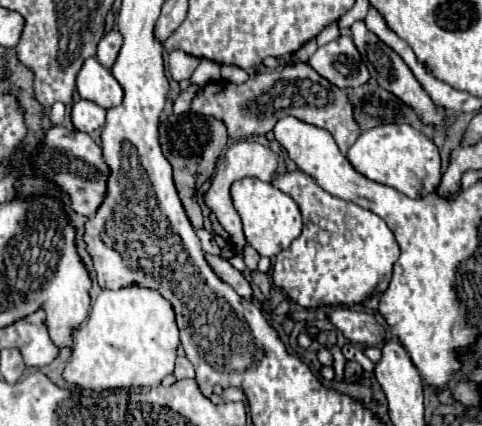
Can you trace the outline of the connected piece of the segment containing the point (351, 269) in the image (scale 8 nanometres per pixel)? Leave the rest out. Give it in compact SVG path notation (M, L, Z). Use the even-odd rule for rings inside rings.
M300 170L276 176L272 184L296 200L304 218L302 234L288 246L288 250L282 250L276 256L272 266L274 284L304 308L352 306L370 298L372 290L388 272L392 272L392 266L400 256L398 242L386 222L370 210L324 192ZM346 216L356 220L350 230L344 222Z

